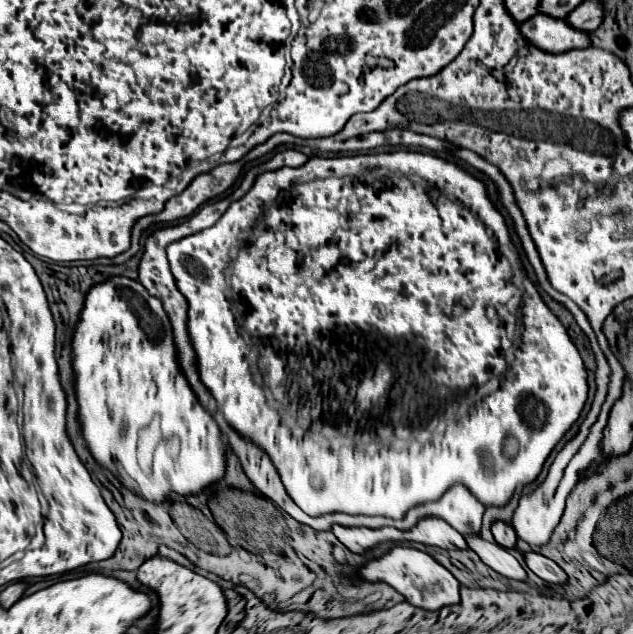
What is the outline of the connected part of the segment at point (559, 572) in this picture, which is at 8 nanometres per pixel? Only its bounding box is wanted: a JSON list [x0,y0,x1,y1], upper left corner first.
[524,552,568,584]

